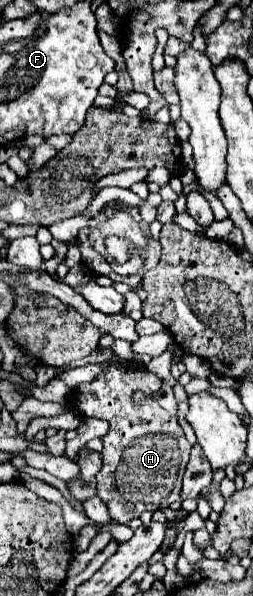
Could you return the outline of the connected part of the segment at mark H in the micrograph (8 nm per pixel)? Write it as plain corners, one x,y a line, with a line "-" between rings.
135,362
111,364
97,380
91,384
81,384
73,390
75,396
81,394
77,410
81,410
83,416
103,418
111,426
103,436
103,466
95,480
97,496
109,508
111,522
117,524
129,524
145,510
155,512
177,502
181,478
191,452
191,444
187,442
177,418
163,410
157,400
145,400
139,406
133,404
131,394
135,390
143,390
145,394
155,394
161,390
159,376

